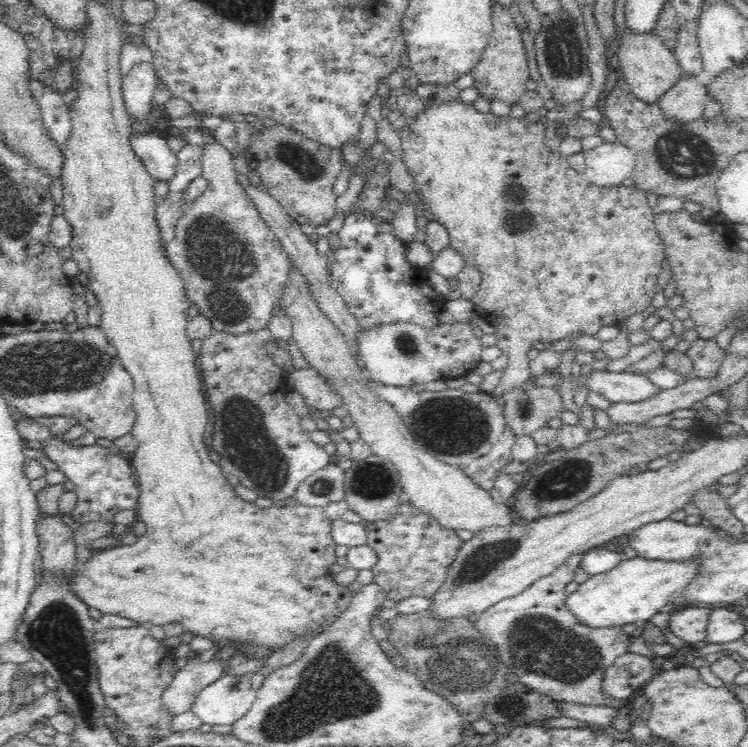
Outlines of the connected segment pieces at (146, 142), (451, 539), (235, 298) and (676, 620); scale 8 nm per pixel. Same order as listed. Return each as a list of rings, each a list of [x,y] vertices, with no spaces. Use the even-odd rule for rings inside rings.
[[[134,126],[130,132],[130,145],[154,180],[166,184],[172,182],[176,176],[177,158],[170,151],[166,138],[159,137],[152,130]]]
[[[404,493],[396,513],[390,520],[364,523],[366,544],[378,555],[378,562],[371,570],[373,583],[386,592],[388,600],[399,602],[412,596],[432,599],[447,580],[448,568],[463,541],[456,531],[442,527],[430,514],[418,511]]]
[[[216,139],[204,143],[201,149],[201,176],[206,179],[207,188],[202,196],[183,209],[182,216],[176,224],[173,240],[165,244],[166,255],[182,277],[186,298],[196,304],[200,315],[210,319],[214,331],[238,336],[266,329],[285,282],[289,280],[289,256],[280,245],[278,237],[269,229],[265,220],[262,220],[242,185],[236,180],[232,153],[224,145],[216,142]]]
[[[683,607],[670,613],[669,628],[686,646],[706,638],[706,626],[712,607]]]

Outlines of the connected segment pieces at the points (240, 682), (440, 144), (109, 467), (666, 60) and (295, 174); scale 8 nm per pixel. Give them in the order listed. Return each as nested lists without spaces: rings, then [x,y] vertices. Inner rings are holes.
[[[224,673],[218,680],[203,688],[195,698],[191,711],[208,726],[234,725],[246,712],[250,712],[256,700],[256,690],[252,688],[252,674],[238,675]]]
[[[460,99],[451,100],[449,102],[442,102],[442,104],[438,104],[438,106],[434,105],[426,107],[424,112],[422,112],[419,116],[416,116],[413,119],[407,119],[406,128],[404,128],[399,133],[399,135],[401,138],[401,147],[403,150],[403,162],[407,168],[407,171],[412,175],[412,178],[414,178],[417,188],[420,189],[421,196],[423,196],[421,205],[423,205],[424,208],[431,212],[430,216],[432,220],[446,227],[451,243],[450,248],[454,248],[454,251],[460,253],[460,255],[464,257],[465,264],[473,266],[480,271],[480,288],[478,288],[478,292],[476,292],[476,294],[470,298],[470,301],[472,301],[472,304],[474,304],[474,310],[476,311],[476,314],[494,326],[494,335],[496,336],[495,344],[498,346],[498,348],[500,348],[502,354],[506,354],[506,356],[508,356],[507,366],[502,374],[501,381],[497,384],[492,392],[492,395],[495,398],[501,400],[501,397],[504,396],[504,392],[510,392],[512,388],[517,388],[518,386],[522,386],[522,384],[526,384],[526,382],[530,380],[530,376],[534,375],[534,368],[532,367],[534,342],[562,340],[567,336],[576,334],[578,332],[582,332],[584,335],[596,335],[602,326],[615,326],[620,328],[625,324],[629,316],[636,314],[636,312],[644,311],[645,308],[648,308],[648,306],[652,304],[652,300],[654,300],[654,296],[656,296],[656,281],[658,280],[658,275],[661,273],[662,262],[665,260],[665,249],[664,244],[660,240],[660,237],[657,235],[655,229],[655,211],[653,211],[653,209],[648,205],[646,193],[644,191],[638,190],[634,185],[631,187],[626,187],[624,185],[618,187],[596,187],[594,184],[589,182],[583,172],[576,172],[573,168],[569,167],[567,156],[548,150],[546,144],[544,143],[544,140],[546,140],[546,127],[544,127],[544,125],[539,121],[536,123],[531,123],[526,120],[526,118],[518,119],[510,116],[508,119],[506,119],[493,116],[491,113],[482,114],[482,112],[478,112],[478,110],[476,110],[472,103],[462,103]]]
[[[60,435],[52,436],[42,445],[43,458],[50,460],[66,479],[74,483],[73,492],[77,497],[77,506],[68,520],[78,523],[79,526],[99,521],[114,524],[114,517],[118,512],[138,509],[140,490],[129,457],[123,454],[114,456],[109,450],[109,445],[102,443],[93,446],[72,446]]]
[[[624,32],[621,36],[620,46],[617,50],[618,72],[628,84],[632,95],[640,101],[648,104],[658,103],[658,100],[666,94],[680,80],[683,72],[673,51],[670,51],[662,41],[651,32]]]
[[[282,124],[257,128],[249,140],[248,151],[255,154],[254,169],[260,177],[260,186],[268,191],[283,207],[284,210],[298,223],[318,227],[327,225],[336,214],[334,182],[342,168],[342,149],[328,148],[318,142],[306,138]]]

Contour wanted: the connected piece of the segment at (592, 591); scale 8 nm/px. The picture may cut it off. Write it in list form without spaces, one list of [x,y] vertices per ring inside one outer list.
[[[640,557],[625,558],[616,568],[591,576],[580,584],[576,592],[568,594],[566,607],[576,615],[580,623],[592,628],[621,627],[623,624],[643,624],[658,614],[667,604],[682,601],[686,588],[700,572],[700,561],[648,560]]]

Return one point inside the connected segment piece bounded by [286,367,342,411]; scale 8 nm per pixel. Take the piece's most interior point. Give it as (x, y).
(316, 391)

